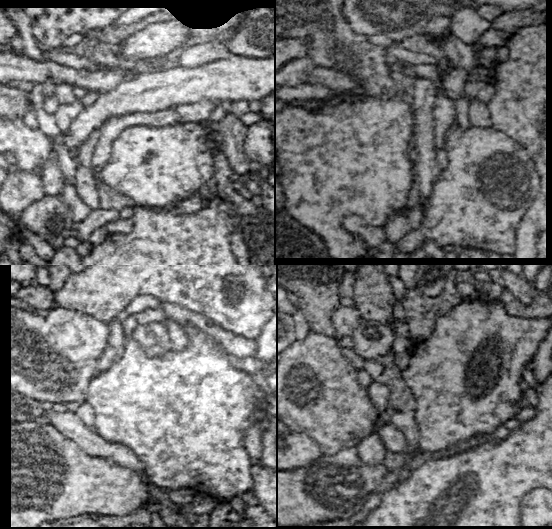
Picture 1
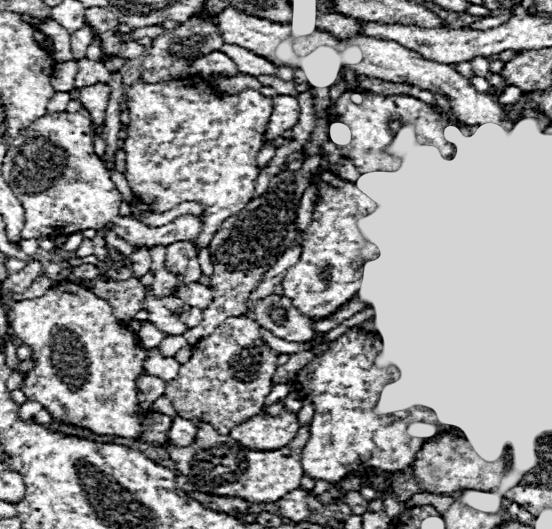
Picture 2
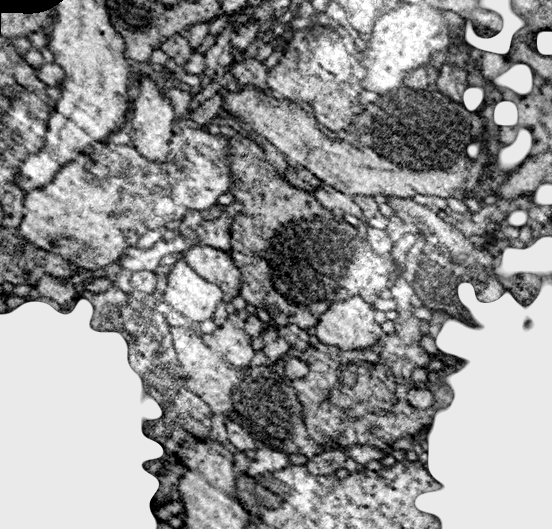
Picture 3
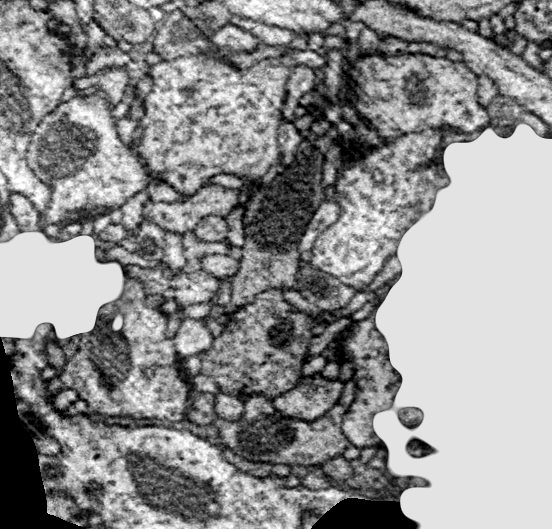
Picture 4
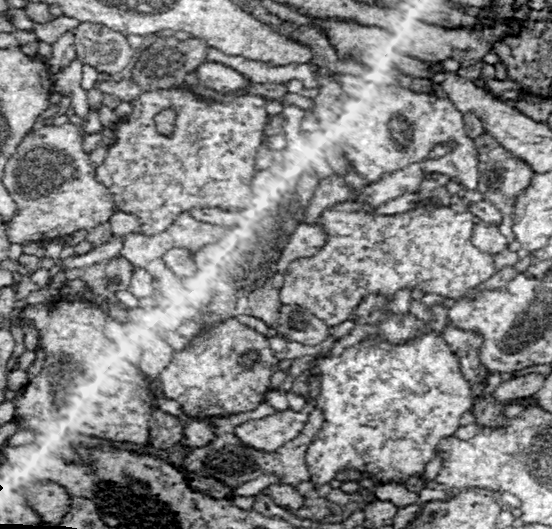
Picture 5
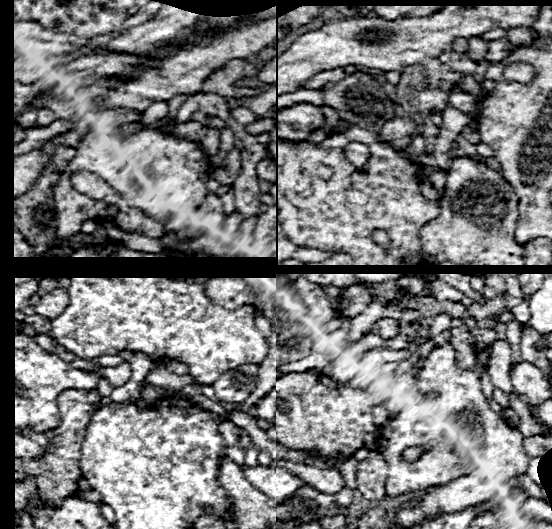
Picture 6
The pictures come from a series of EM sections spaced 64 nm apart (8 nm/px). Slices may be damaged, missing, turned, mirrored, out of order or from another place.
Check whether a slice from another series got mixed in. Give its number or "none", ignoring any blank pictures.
3

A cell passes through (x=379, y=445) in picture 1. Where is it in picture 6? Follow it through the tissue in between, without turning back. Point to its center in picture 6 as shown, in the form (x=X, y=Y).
(x=328, y=480)

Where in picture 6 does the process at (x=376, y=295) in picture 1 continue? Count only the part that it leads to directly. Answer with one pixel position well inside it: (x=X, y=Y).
(x=353, y=301)

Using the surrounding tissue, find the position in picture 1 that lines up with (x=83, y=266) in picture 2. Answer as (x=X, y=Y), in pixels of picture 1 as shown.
(x=465, y=286)

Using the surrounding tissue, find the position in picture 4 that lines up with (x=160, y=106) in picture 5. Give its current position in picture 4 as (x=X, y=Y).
(x=182, y=75)

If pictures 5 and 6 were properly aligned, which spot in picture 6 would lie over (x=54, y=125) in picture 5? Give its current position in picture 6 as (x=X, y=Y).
(x=471, y=158)

